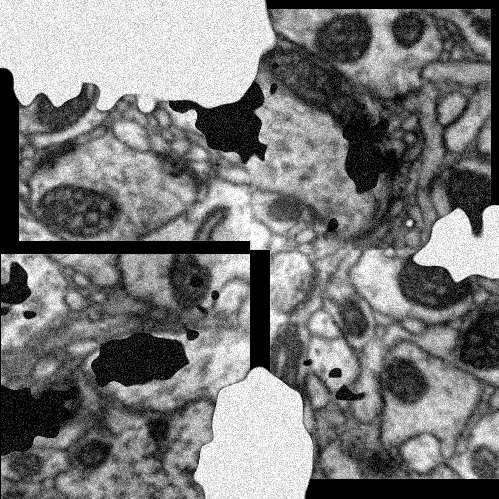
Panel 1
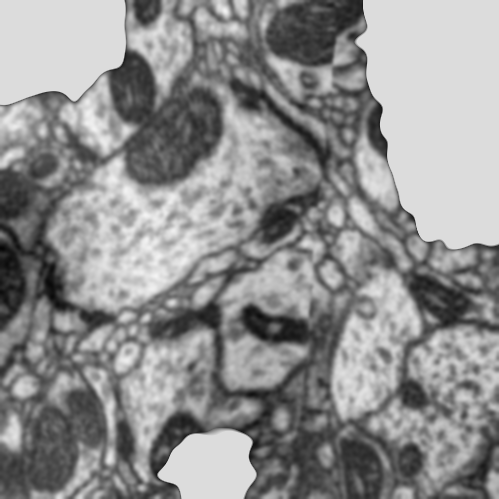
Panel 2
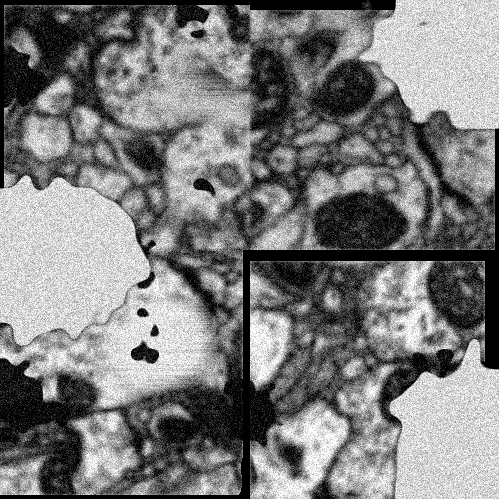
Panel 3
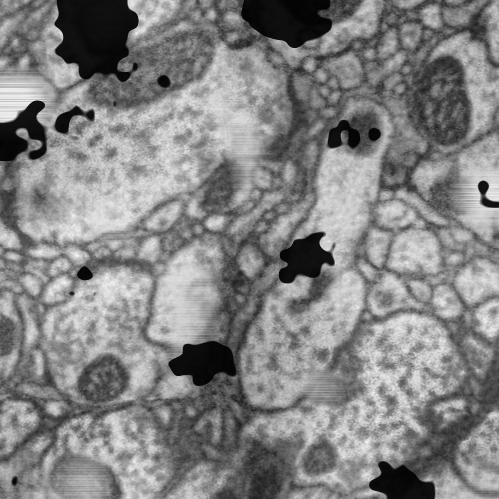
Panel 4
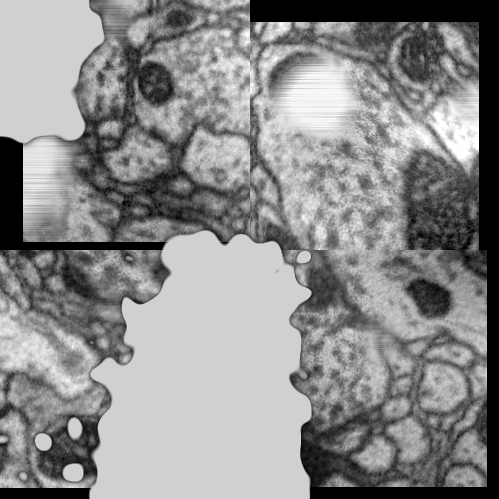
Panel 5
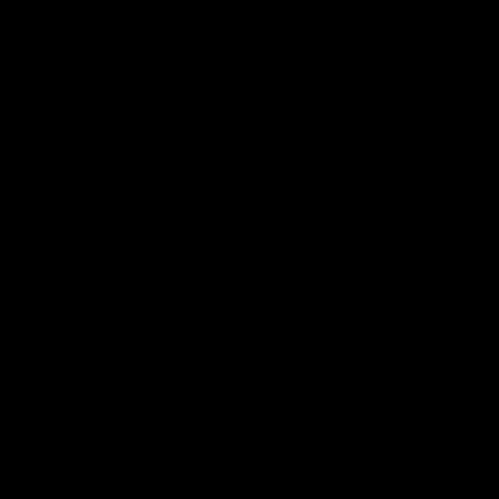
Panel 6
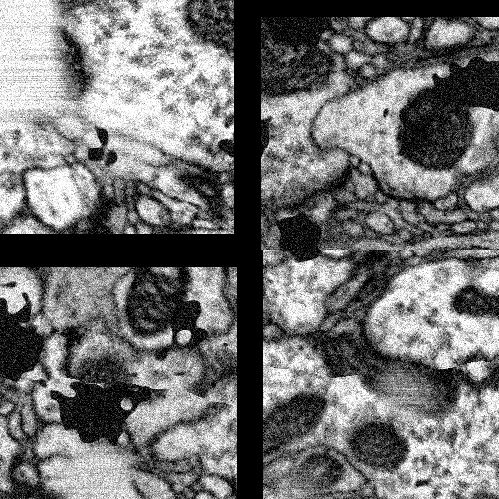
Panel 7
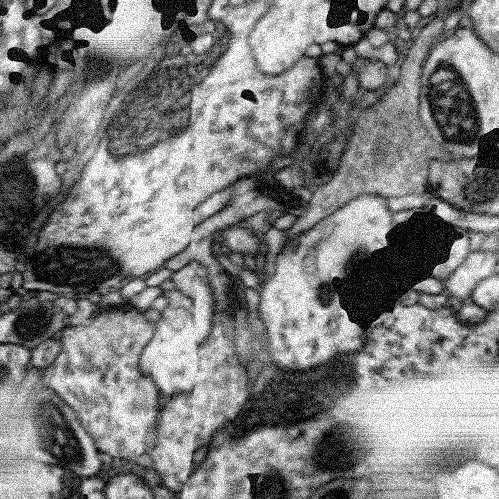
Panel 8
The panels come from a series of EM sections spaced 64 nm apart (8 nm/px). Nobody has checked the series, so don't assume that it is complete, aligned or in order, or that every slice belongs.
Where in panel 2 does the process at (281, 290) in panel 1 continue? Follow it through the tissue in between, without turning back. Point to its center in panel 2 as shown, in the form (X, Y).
(352, 247)

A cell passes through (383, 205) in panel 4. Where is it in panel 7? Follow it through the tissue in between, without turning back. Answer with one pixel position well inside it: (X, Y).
(55, 357)

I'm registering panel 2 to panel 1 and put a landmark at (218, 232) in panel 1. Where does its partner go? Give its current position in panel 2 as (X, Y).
(266, 310)

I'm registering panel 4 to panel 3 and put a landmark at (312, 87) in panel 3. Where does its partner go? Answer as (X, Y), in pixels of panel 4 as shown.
(395, 117)

